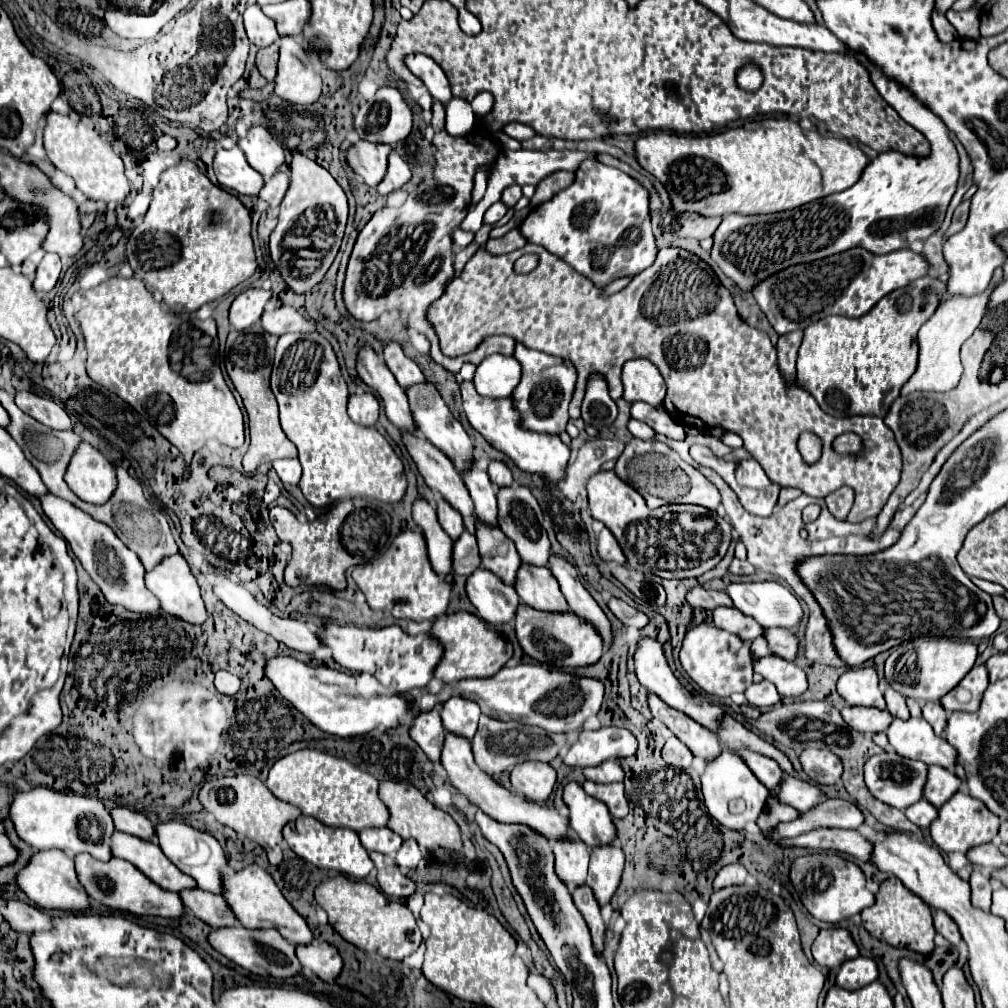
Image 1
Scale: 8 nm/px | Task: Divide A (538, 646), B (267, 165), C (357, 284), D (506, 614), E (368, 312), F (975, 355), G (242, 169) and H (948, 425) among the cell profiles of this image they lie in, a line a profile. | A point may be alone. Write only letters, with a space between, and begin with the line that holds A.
A
B
C E
D
F H
G

